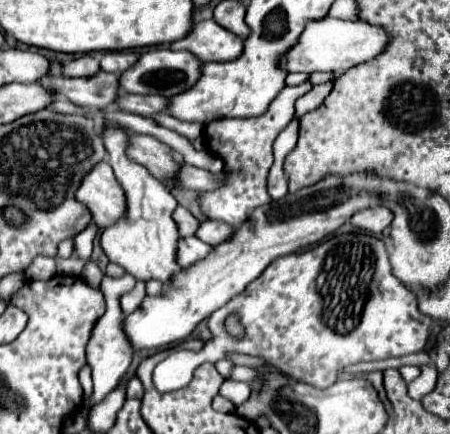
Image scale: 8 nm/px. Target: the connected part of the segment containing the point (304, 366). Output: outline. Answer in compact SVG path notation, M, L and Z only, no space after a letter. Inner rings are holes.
M362 233L338 235L316 245L312 251L292 253L290 257L282 257L270 263L264 273L254 279L240 295L232 297L224 307L220 307L208 317L208 329L212 337L202 351L194 353L176 349L171 351L162 363L156 365L154 385L158 391L176 391L188 385L198 365L206 361L226 359L228 353L244 353L266 359L270 365L276 365L276 369L284 369L286 375L298 381L312 383L314 387L330 387L338 379L340 367L422 351L430 337L430 325L432 319L418 313L414 295L406 287L402 287L402 283L392 275L388 251L380 239ZM230 313L236 313L246 329L246 337L240 341L232 339L226 329L222 329L222 321Z

